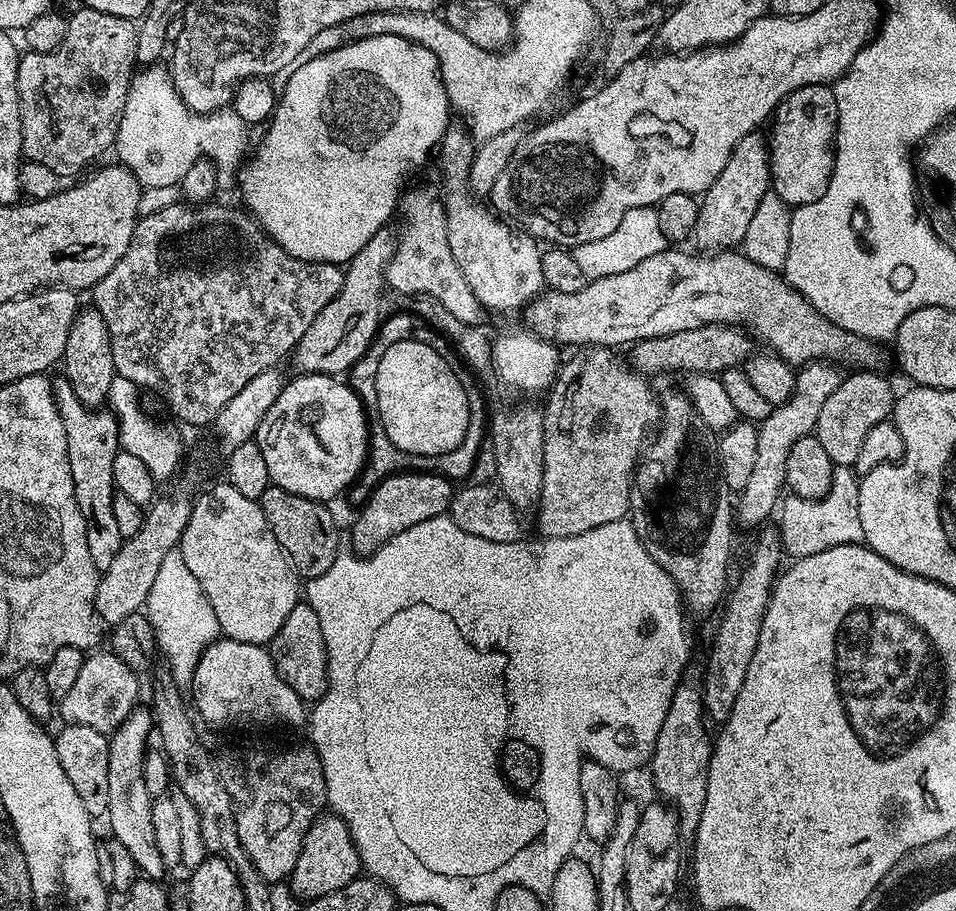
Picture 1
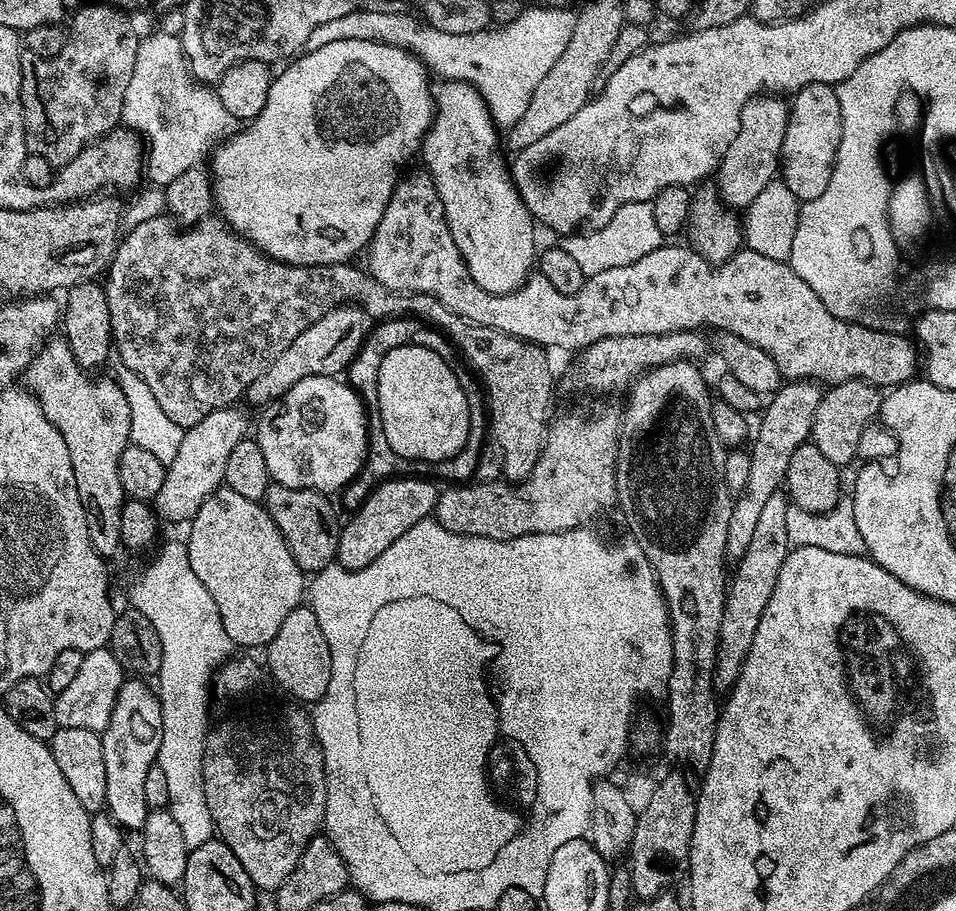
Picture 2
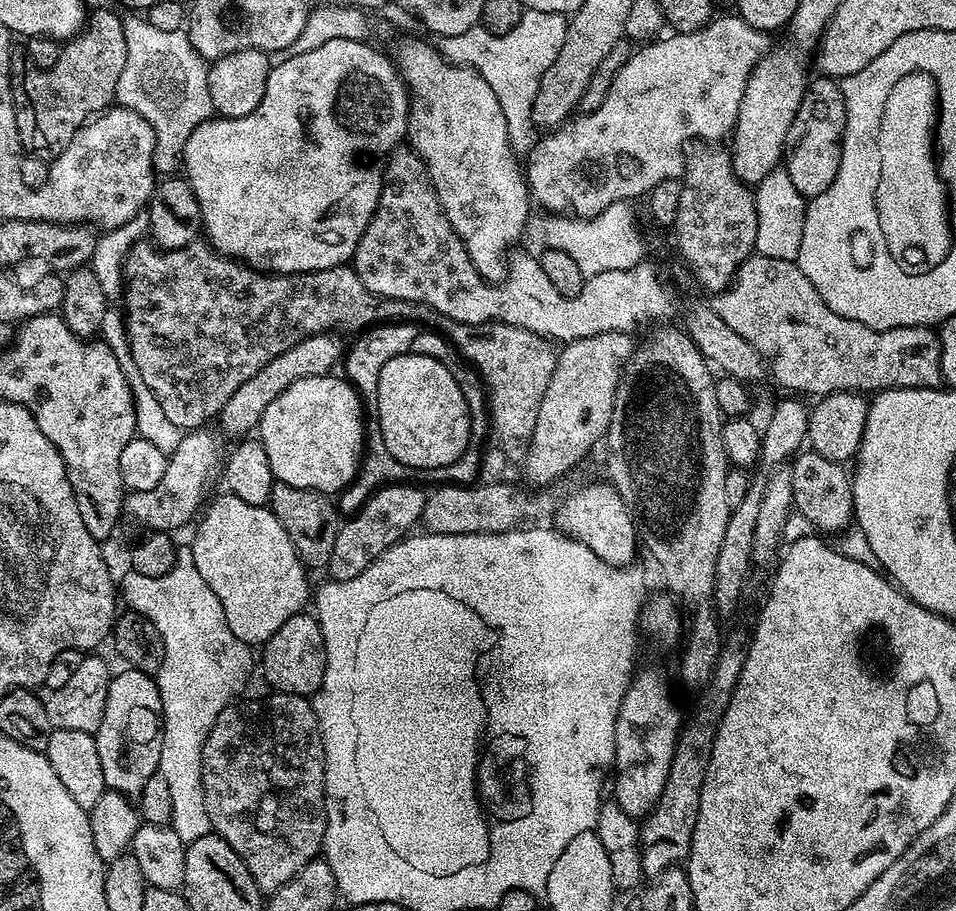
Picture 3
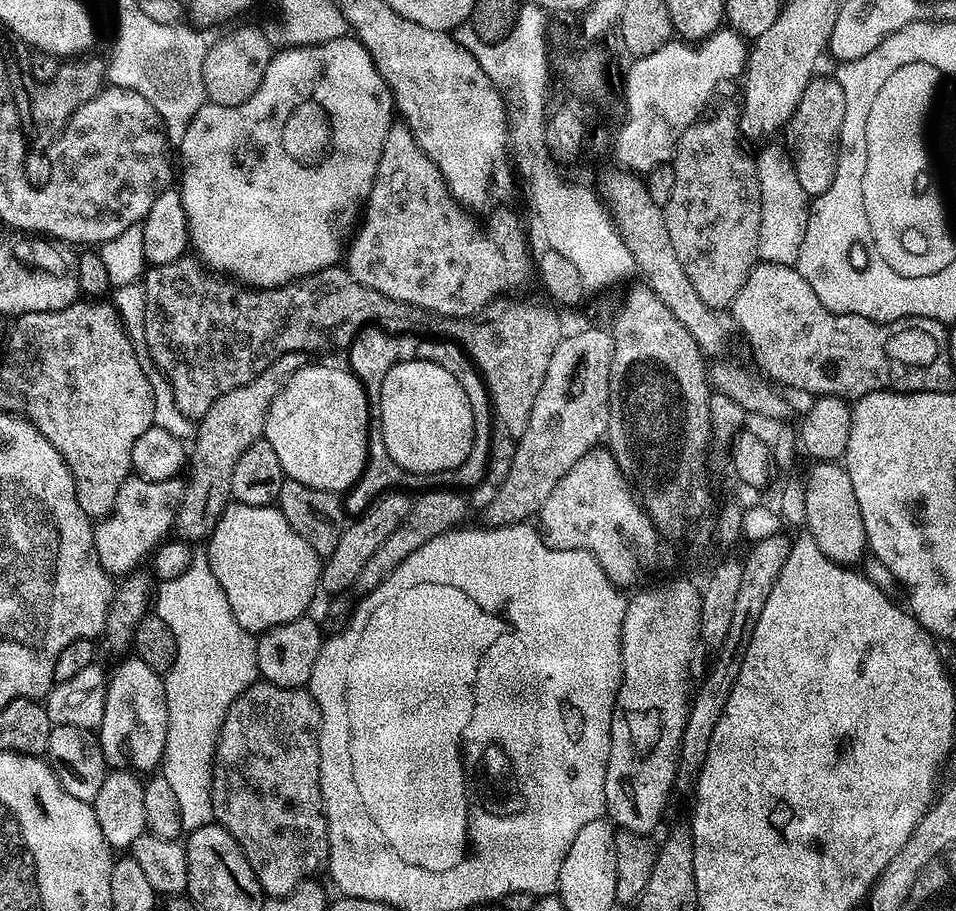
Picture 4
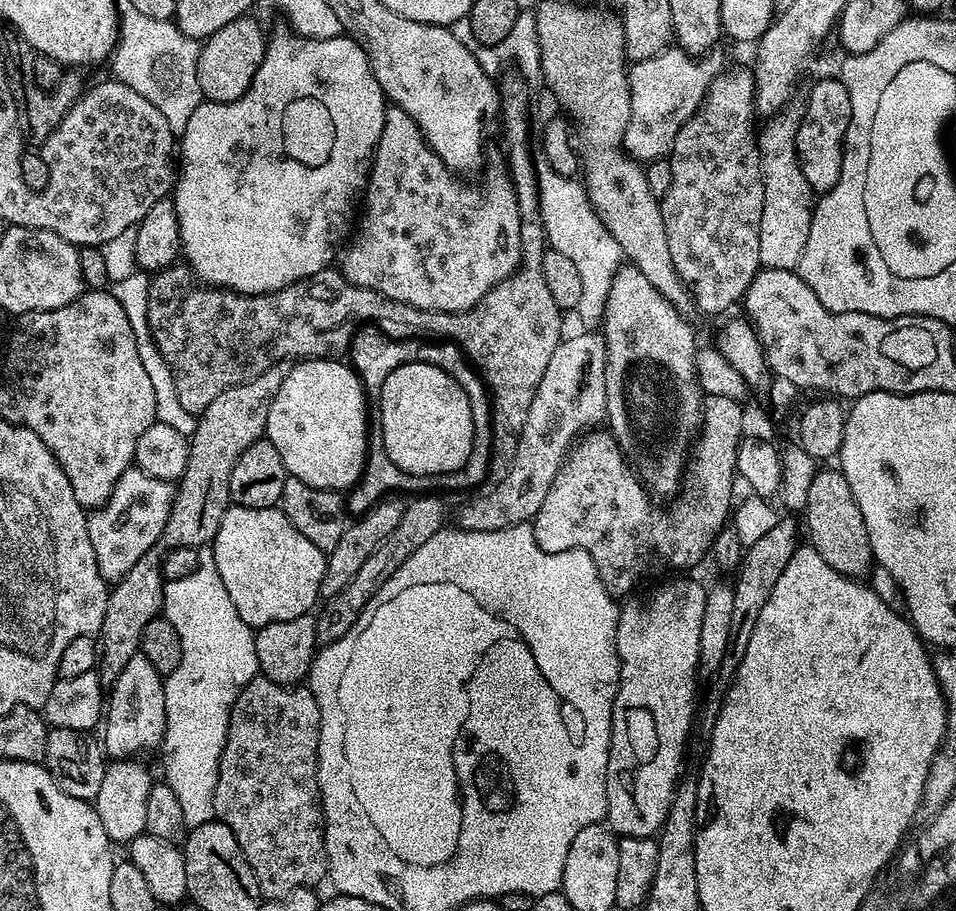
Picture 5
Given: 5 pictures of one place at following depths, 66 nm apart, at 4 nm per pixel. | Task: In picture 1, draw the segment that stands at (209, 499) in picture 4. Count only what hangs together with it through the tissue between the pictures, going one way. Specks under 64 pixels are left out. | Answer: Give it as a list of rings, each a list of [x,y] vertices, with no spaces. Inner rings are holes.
[[[387,227],[380,228],[378,234],[374,234],[374,238],[370,238],[370,242],[366,242],[366,246],[348,261],[342,290],[314,318],[291,353],[290,360],[296,363],[297,373],[339,377],[347,373],[362,354],[366,354],[382,319],[380,299],[386,293],[384,267],[388,265],[394,247],[393,233],[388,231]]]

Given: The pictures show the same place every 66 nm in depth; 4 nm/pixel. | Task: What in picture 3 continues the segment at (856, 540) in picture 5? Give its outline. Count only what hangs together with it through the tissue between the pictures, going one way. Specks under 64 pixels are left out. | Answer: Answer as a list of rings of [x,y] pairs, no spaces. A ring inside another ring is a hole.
[[[811,450],[801,451],[792,461],[793,507],[816,529],[824,532],[845,531],[853,519],[851,475],[839,461],[822,457]]]

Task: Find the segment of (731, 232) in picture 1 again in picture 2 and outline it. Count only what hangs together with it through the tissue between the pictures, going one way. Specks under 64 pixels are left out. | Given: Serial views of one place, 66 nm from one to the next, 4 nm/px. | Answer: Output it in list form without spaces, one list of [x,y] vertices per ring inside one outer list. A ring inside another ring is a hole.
[[[761,94],[751,100],[742,110],[740,129],[734,142],[726,149],[720,160],[720,167],[714,176],[714,184],[720,199],[733,210],[747,210],[750,202],[758,198],[758,193],[770,182],[777,179],[780,172],[780,150],[788,121],[787,99],[776,94]]]

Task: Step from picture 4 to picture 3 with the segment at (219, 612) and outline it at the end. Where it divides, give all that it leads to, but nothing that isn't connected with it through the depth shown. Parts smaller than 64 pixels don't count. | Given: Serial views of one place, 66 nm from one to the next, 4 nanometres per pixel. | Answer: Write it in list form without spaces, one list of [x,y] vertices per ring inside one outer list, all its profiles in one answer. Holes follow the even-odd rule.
[[[180,546],[176,550],[176,565],[166,574],[162,574],[158,578],[146,578],[146,574],[138,574],[137,572],[125,571],[124,588],[122,584],[122,600],[124,600],[131,611],[142,614],[160,629],[160,639],[164,641],[164,657],[160,663],[160,669],[154,673],[154,679],[160,697],[162,698],[162,710],[164,711],[164,745],[162,746],[162,758],[158,771],[166,777],[166,782],[170,785],[170,798],[174,801],[174,810],[172,811],[172,823],[170,827],[174,830],[174,834],[178,834],[178,838],[182,838],[182,842],[187,846],[198,842],[198,838],[209,835],[212,832],[212,823],[210,822],[210,814],[206,811],[206,798],[202,794],[202,750],[206,738],[210,734],[210,730],[218,722],[218,714],[222,714],[222,710],[227,708],[229,704],[237,699],[236,696],[244,688],[244,683],[248,680],[248,675],[252,672],[252,652],[253,649],[249,645],[243,644],[238,638],[234,638],[234,630],[230,630],[230,626],[226,622],[226,614],[222,610],[222,602],[218,602],[218,594],[214,594],[214,590],[210,590],[210,586],[206,586],[206,578],[202,578],[202,574],[198,574],[198,566],[194,566],[194,558],[192,557],[191,547]]]

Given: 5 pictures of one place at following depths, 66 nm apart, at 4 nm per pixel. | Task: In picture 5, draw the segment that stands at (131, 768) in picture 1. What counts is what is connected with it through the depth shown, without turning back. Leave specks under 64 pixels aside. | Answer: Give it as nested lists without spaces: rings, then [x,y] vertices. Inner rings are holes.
[[[137,654],[122,666],[122,674],[110,685],[110,695],[106,700],[106,719],[103,721],[104,736],[102,735],[102,747],[113,761],[136,758],[139,752],[148,752],[151,748],[159,749],[164,742],[166,730],[166,694],[164,693],[165,677],[160,675],[154,666],[143,656]]]

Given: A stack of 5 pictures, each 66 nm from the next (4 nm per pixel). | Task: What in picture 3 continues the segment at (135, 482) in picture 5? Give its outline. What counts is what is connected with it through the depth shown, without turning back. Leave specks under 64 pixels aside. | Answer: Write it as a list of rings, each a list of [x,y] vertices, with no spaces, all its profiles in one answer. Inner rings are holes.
[[[212,426],[197,428],[185,434],[178,450],[174,450],[168,457],[166,474],[162,474],[162,482],[158,482],[154,490],[127,493],[127,519],[129,516],[130,519],[137,520],[148,532],[169,534],[176,534],[179,528],[186,527],[188,523],[191,525],[205,503],[204,495],[212,484],[212,475],[215,472],[217,475],[221,471],[226,459],[226,447],[224,448],[223,442],[225,443],[221,433]]]

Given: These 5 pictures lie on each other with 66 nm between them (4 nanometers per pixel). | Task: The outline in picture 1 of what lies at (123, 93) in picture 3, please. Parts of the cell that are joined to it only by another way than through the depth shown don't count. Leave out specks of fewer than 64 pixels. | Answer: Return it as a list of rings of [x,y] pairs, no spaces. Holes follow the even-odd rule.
[[[160,64],[149,65],[133,75],[131,88],[127,94],[126,106],[123,107],[122,121],[119,122],[118,134],[114,145],[117,161],[130,169],[141,187],[158,189],[163,186],[178,186],[194,162],[210,159],[216,166],[216,183],[221,190],[235,187],[238,171],[245,161],[250,147],[251,127],[236,111],[231,108],[220,109],[209,113],[198,113],[190,110],[183,102],[173,84],[171,71]]]

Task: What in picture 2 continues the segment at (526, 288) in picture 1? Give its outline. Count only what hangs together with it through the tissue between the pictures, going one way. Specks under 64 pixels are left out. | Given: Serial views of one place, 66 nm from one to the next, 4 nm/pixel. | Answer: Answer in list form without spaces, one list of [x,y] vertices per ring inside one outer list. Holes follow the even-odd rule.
[[[461,80],[440,82],[437,85],[432,88],[432,124],[428,128],[428,133],[424,135],[422,145],[422,157],[424,156],[424,164],[428,167],[425,168],[426,174],[438,190],[440,208],[454,238],[454,246],[458,246],[466,262],[466,270],[470,270],[470,278],[490,294],[507,296],[510,292],[517,292],[524,285],[537,263],[538,228],[532,215],[528,213],[527,206],[522,202],[516,185],[512,183],[505,161],[503,164],[499,154],[495,152],[496,144],[498,148],[498,125],[492,121],[490,110],[478,94],[478,90],[474,86],[463,84]]]

